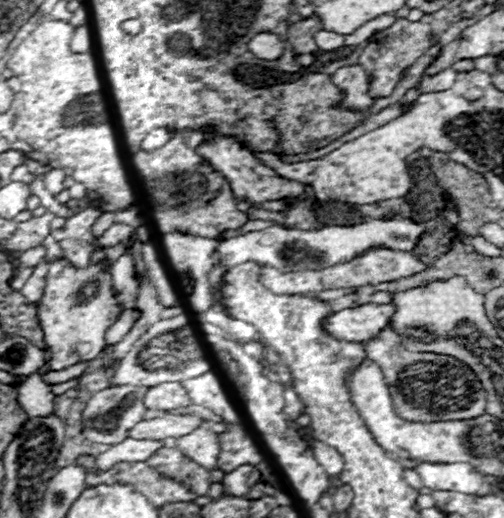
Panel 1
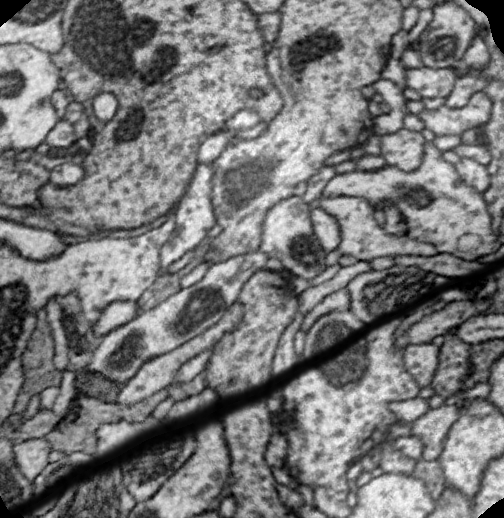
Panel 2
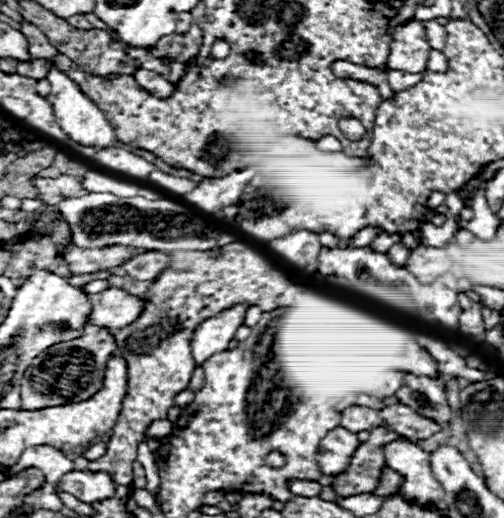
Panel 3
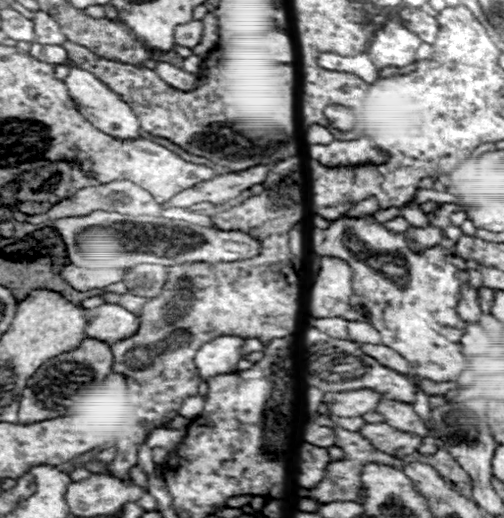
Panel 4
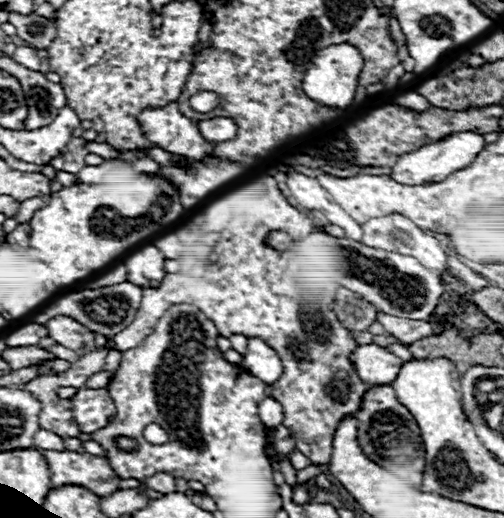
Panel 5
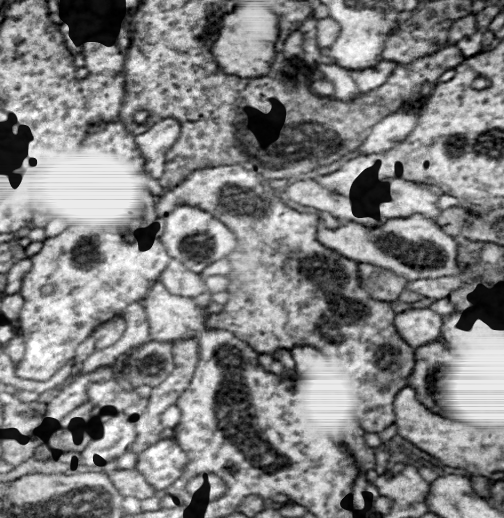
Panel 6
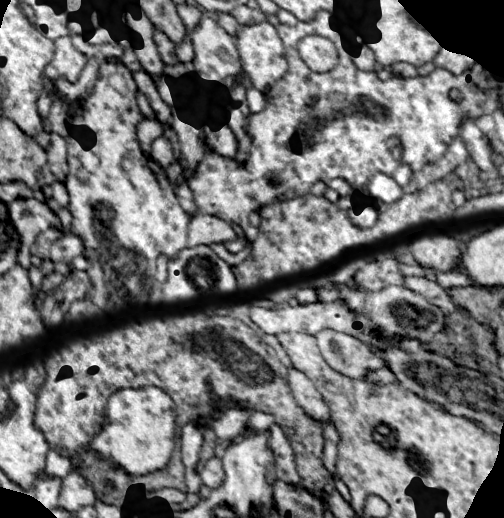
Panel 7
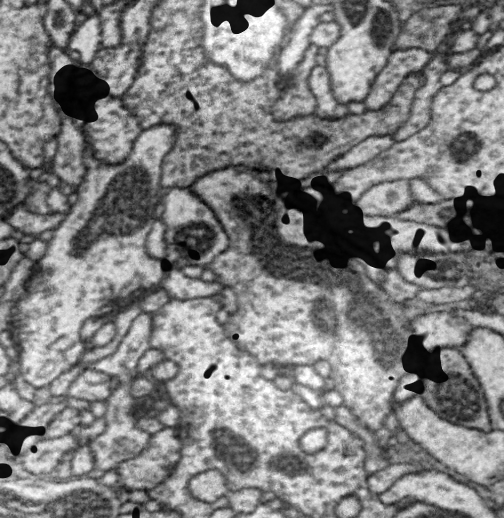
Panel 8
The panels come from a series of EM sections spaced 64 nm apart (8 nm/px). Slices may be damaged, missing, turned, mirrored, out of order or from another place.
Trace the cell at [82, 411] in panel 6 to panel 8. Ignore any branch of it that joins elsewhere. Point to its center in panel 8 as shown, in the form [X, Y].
[67, 420]

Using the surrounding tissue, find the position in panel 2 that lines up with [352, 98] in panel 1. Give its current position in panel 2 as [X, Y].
[75, 201]

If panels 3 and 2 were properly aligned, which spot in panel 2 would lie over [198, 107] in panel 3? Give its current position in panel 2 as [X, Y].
[122, 166]

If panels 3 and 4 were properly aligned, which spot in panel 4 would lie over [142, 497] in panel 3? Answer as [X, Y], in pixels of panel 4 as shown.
[148, 506]

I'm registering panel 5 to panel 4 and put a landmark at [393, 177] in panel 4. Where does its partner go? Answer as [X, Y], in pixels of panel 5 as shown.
[134, 139]

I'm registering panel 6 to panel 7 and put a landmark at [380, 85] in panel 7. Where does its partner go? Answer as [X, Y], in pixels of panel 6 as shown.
[275, 487]

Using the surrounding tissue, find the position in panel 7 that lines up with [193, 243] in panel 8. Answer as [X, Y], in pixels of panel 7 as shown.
[200, 273]

